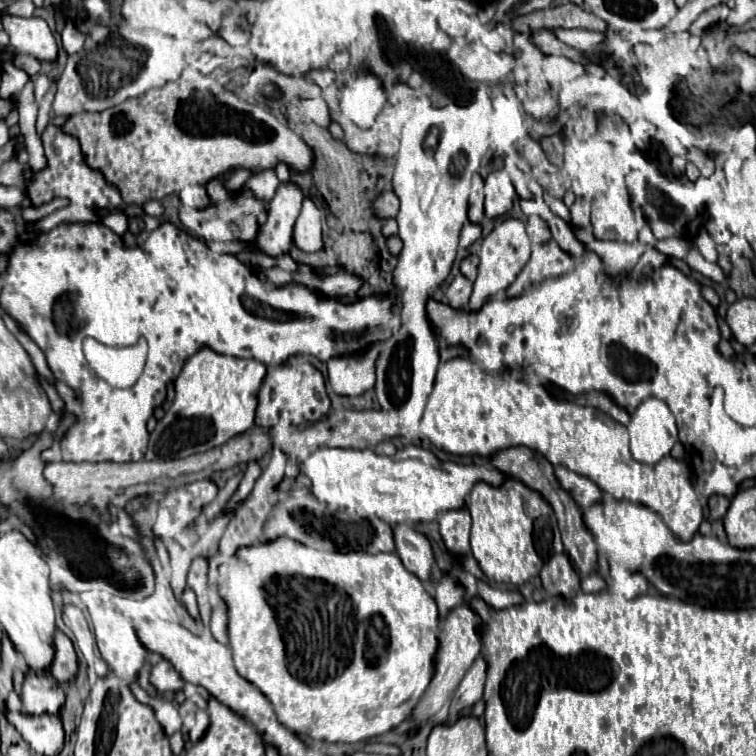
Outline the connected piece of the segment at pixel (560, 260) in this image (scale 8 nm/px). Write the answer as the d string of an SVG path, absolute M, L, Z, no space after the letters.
M547 241L545 245L535 245L531 261L519 273L517 281L507 289L509 297L517 297L527 291L527 283L539 283L549 277L567 273L573 267L573 257L563 251L557 241Z

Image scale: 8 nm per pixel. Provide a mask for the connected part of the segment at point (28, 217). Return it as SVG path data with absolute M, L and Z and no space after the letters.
M58 198L53 199L49 203L43 204L40 207L25 207L22 209L22 217L25 222L35 222L49 214L53 213L57 209L66 205L66 202Z

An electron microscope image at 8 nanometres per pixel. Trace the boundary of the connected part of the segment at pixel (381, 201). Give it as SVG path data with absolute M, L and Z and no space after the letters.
M383 191L375 201L373 201L373 209L379 217L389 219L395 217L399 213L399 197L393 191Z

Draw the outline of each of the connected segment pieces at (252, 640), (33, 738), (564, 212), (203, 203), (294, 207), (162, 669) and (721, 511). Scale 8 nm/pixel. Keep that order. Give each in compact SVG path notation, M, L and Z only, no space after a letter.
M277 537L271 541L263 541L259 545L251 547L239 547L235 555L225 557L217 553L209 559L209 583L219 595L219 599L227 607L227 631L229 631L229 647L233 651L235 669L241 677L245 677L249 683L253 683L273 705L275 715L283 727L297 735L307 735L317 741L327 743L363 743L373 737L385 735L393 727L401 723L401 715L405 709L413 711L419 701L423 699L435 671L435 653L439 647L439 637L433 627L429 627L427 619L421 617L425 613L423 609L429 609L429 595L421 587L419 579L411 575L401 559L395 553L367 553L367 551L319 551L313 547L307 547L295 539L289 537Z
M55 715L25 719L21 735L39 755L57 755L63 747L63 727Z
M540 193L540 198L538 200L554 200L554 207L552 208L553 213L559 216L562 219L571 219L569 208L563 203L560 199L555 199L551 196L544 196L542 197L542 193Z
M185 185L177 191L177 197L181 201L181 205L193 207L193 209L203 209L209 205L209 197L203 185Z
M293 181L281 183L275 197L269 201L267 213L263 213L263 237L259 237L257 247L267 255L289 253L293 241L293 225L299 217L301 203L305 195Z
M161 661L161 663L153 665L153 669L151 669L151 685L161 693L165 693L165 691L177 693L185 687L185 681L169 661Z
M713 495L709 497L709 509L711 509L711 521L719 521L725 517L727 509L731 505L731 499L729 497L723 497L723 495Z

